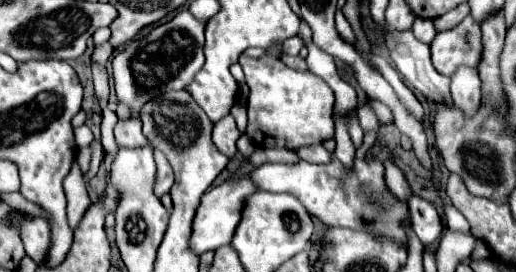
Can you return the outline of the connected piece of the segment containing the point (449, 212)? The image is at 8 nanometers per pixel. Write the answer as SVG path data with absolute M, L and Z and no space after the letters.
M447 201L443 203L443 211L445 211L445 219L447 219L447 227L451 229L457 229L457 231L467 231L469 233L469 223L467 219Z

